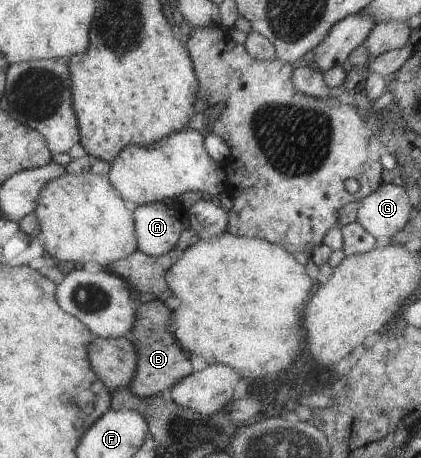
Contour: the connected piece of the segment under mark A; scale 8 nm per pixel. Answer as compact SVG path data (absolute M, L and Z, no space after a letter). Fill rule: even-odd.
M177 198L132 208L137 250L147 255L166 254L177 243L180 233L192 226L187 209Z

